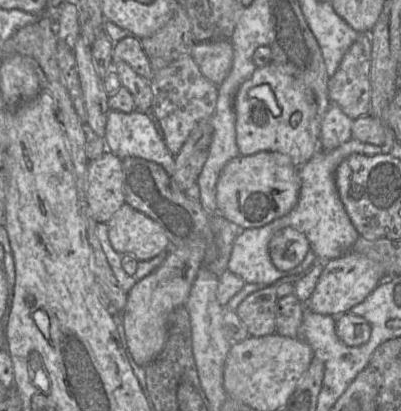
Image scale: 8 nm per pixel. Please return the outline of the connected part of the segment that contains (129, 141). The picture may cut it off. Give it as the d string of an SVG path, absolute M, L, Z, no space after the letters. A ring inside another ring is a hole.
M110 111L105 128L105 142L107 150L120 159L134 156L153 161L161 165L170 177L175 171L175 156L168 150L153 121L145 113Z

